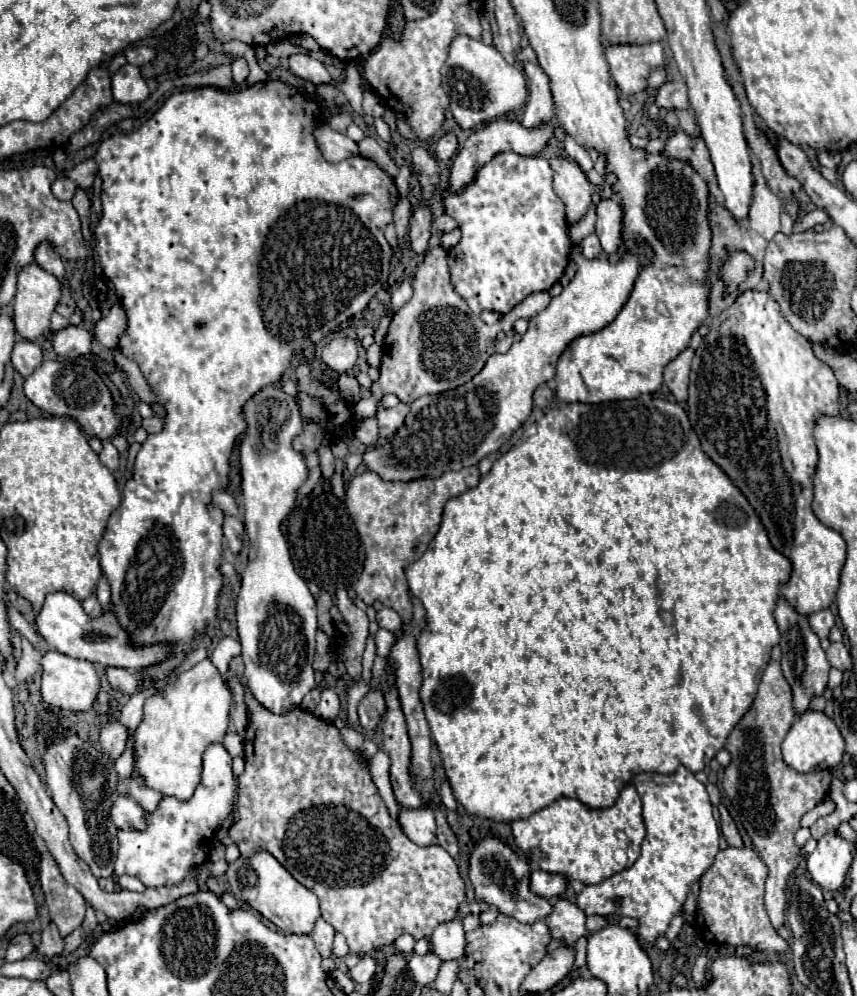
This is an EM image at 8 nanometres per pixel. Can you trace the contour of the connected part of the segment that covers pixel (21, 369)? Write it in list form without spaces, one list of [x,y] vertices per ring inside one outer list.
[[[20,341],[14,345],[12,365],[22,377],[32,375],[40,363],[42,363],[42,349],[36,343]]]

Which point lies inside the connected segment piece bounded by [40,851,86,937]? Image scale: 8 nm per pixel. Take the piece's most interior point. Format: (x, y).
(66, 905)

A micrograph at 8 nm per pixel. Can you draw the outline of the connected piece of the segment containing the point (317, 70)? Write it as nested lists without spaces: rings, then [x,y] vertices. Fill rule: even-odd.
[[[290,55],[290,71],[314,85],[322,85],[322,83],[328,83],[328,85],[334,85],[334,79],[330,77],[328,69],[324,63],[312,59],[310,55]]]

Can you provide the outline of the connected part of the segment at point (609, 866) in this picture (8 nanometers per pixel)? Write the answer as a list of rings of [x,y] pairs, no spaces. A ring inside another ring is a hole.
[[[630,783],[620,791],[616,803],[608,809],[592,809],[578,799],[560,797],[534,815],[512,821],[512,833],[516,845],[542,871],[560,873],[570,881],[576,879],[584,885],[594,885],[628,869],[638,859],[646,827],[642,821],[640,797]],[[616,851],[626,853],[626,863],[616,861]]]

